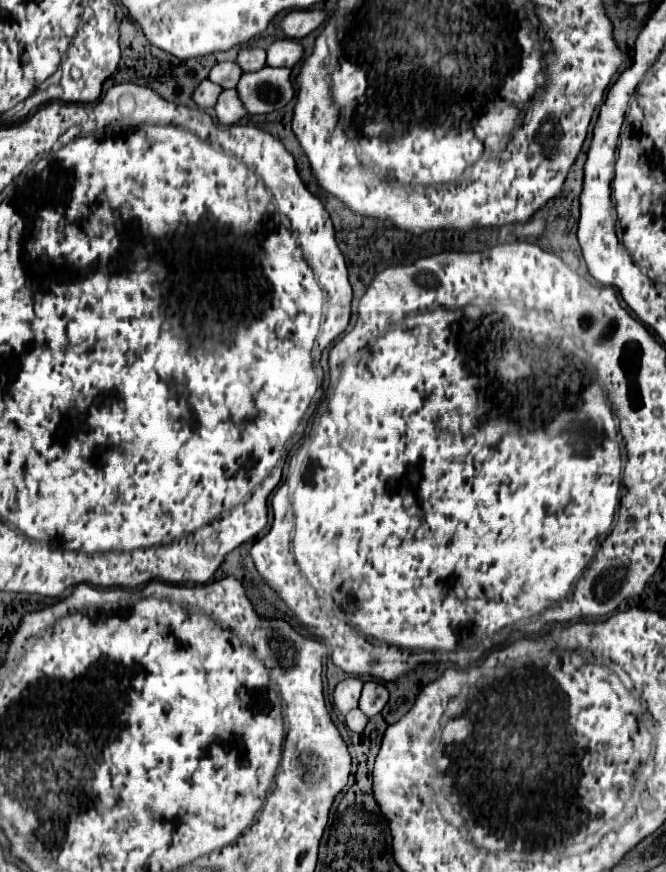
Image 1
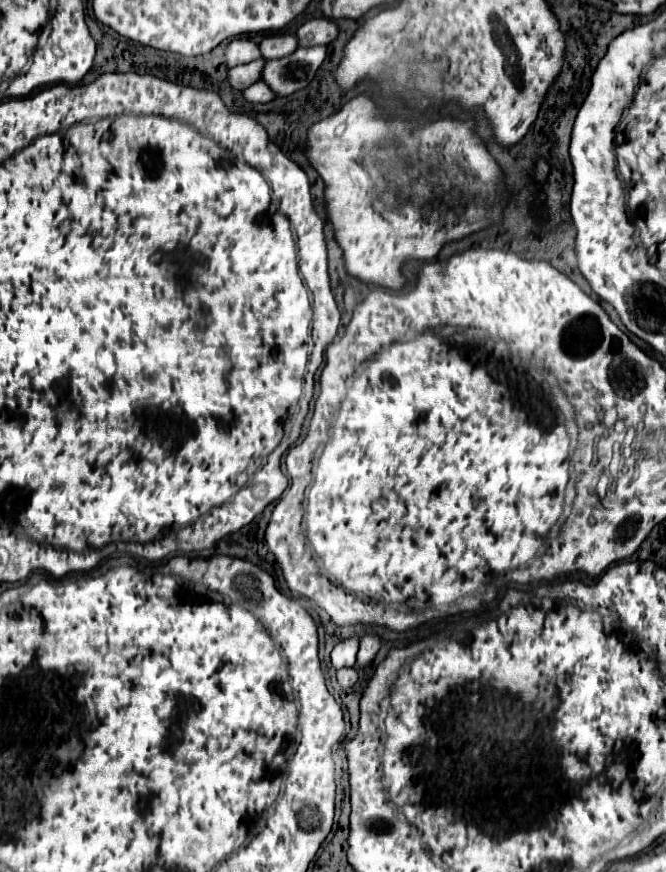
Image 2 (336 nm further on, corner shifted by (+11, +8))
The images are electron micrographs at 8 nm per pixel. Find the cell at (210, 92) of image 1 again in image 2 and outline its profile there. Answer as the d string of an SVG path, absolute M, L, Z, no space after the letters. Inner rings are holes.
M259 58L259 60L255 60L255 62L229 68L229 70L227 70L227 80L229 80L231 88L235 88L235 90L245 90L245 88L251 86L253 82L257 82L257 80L259 80L259 74L261 74L261 62L265 62L265 58Z

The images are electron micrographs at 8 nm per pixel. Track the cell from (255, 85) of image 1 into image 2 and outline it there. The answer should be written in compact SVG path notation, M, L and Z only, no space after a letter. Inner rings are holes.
M313 46L313 48L297 48L293 54L279 58L279 60L267 60L261 72L261 80L273 90L277 98L289 96L301 88L305 88L317 68L325 60L325 46Z

